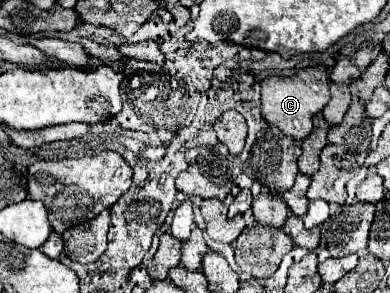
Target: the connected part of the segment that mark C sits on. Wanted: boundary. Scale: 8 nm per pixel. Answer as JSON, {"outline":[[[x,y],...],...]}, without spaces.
{"outline":[[[310,66],[290,78],[266,78],[262,82],[262,118],[270,126],[278,126],[284,136],[290,136],[292,140],[304,140],[312,130],[314,114],[318,114],[330,100],[328,84],[330,80],[326,66]]]}

